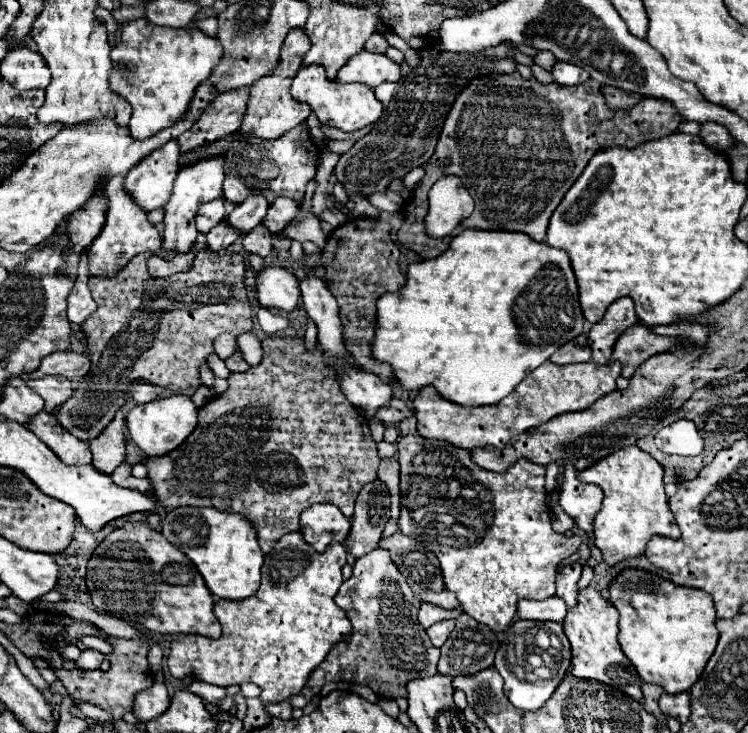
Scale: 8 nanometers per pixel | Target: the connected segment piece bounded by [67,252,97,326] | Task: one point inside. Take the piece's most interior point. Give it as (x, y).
(81, 305)

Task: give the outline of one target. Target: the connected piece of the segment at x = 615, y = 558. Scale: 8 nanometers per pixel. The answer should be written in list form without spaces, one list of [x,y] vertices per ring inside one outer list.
[[[627,446],[591,468],[577,472],[577,478],[585,484],[595,484],[603,490],[605,500],[599,516],[595,516],[593,534],[595,546],[601,550],[605,564],[615,566],[625,558],[635,558],[645,554],[647,542],[653,536],[679,538],[681,532],[675,526],[671,516],[667,496],[663,490],[663,468],[647,452],[637,446]]]

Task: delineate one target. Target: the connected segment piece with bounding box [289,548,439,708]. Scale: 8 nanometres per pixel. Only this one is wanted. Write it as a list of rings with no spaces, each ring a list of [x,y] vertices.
[[[381,548],[371,550],[353,564],[353,574],[345,580],[335,596],[335,604],[345,608],[353,632],[337,642],[323,664],[309,676],[305,688],[289,698],[293,708],[303,708],[323,688],[325,682],[355,682],[369,686],[379,698],[405,698],[407,682],[433,676],[437,672],[439,650],[433,646],[433,660],[427,656],[427,632],[417,620],[421,600],[411,592],[403,574]]]

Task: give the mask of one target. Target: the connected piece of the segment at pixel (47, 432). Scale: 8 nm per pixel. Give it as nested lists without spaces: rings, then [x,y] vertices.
[[[45,410],[31,420],[31,432],[37,434],[67,466],[83,466],[91,464],[91,450],[89,444],[69,434],[53,414],[47,414]]]

